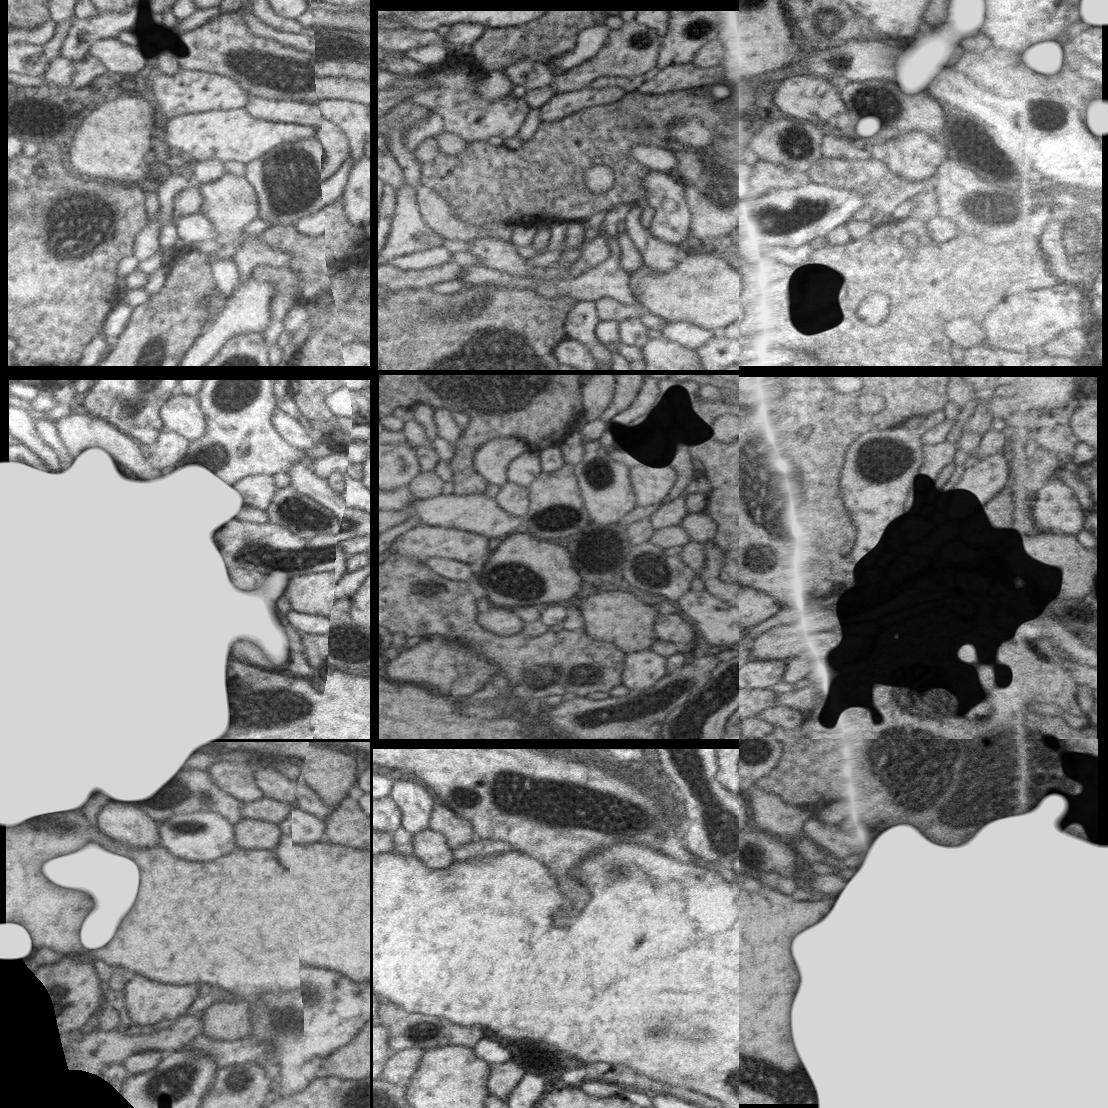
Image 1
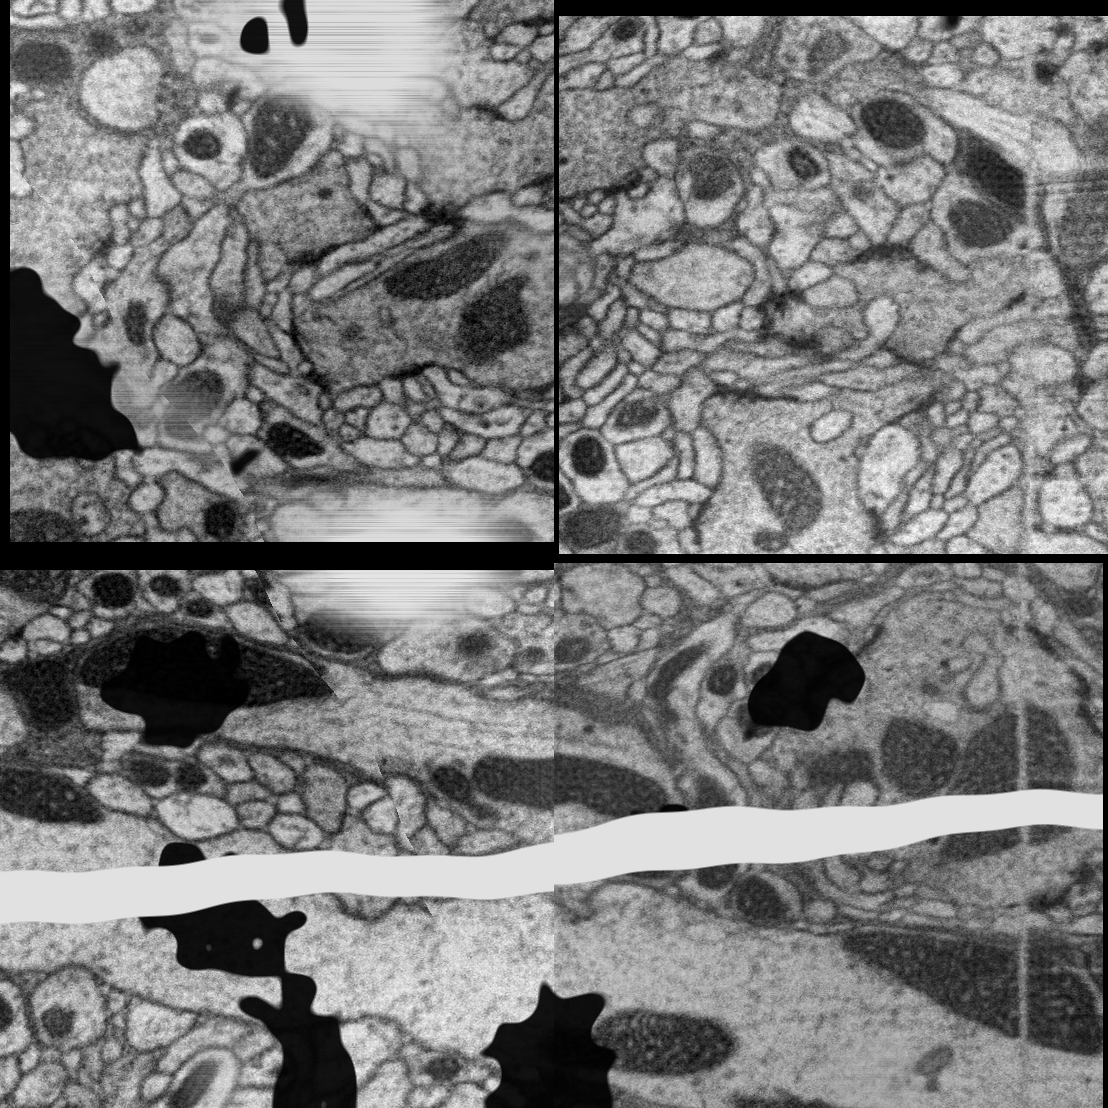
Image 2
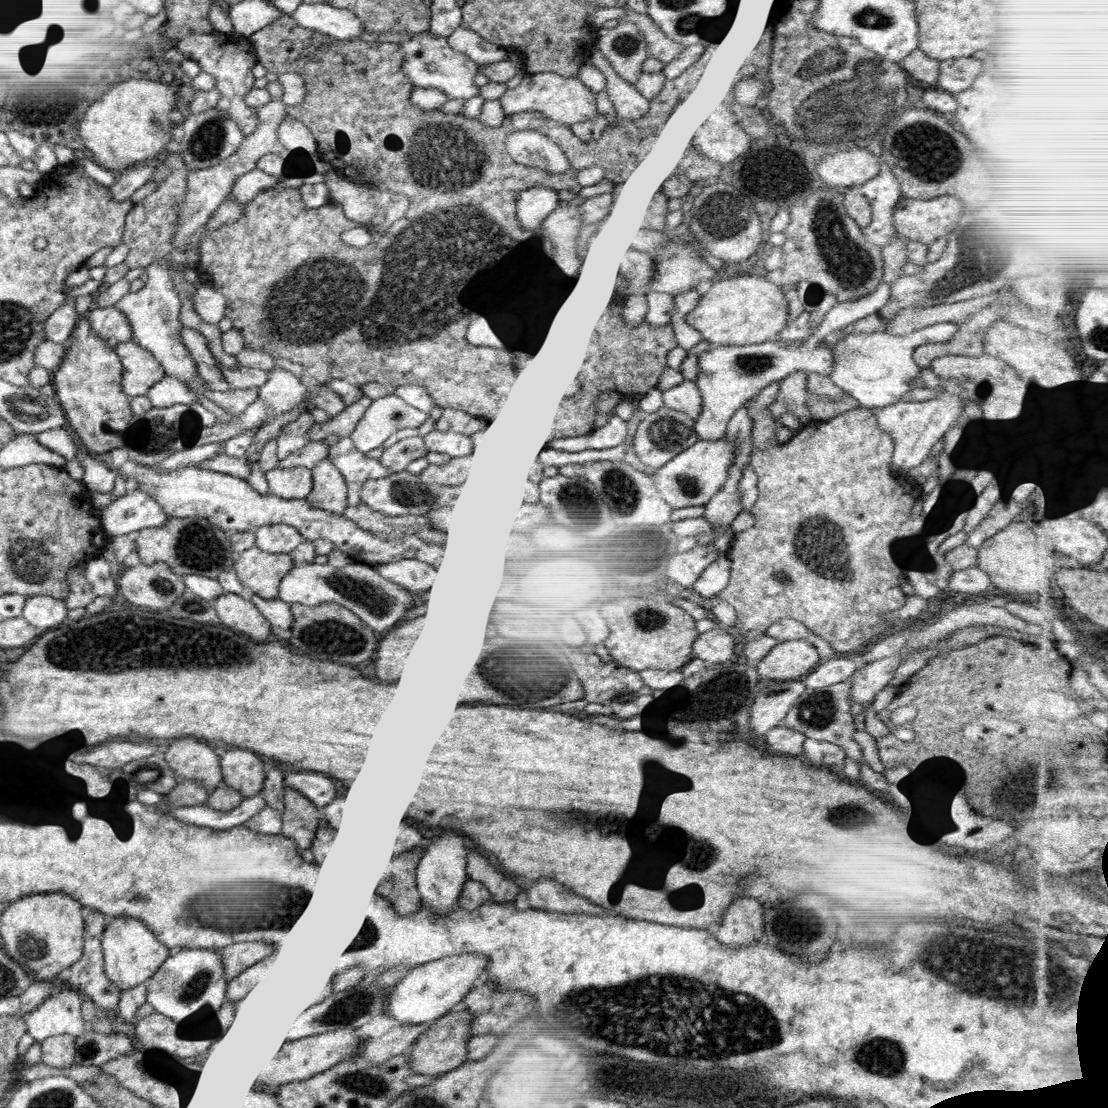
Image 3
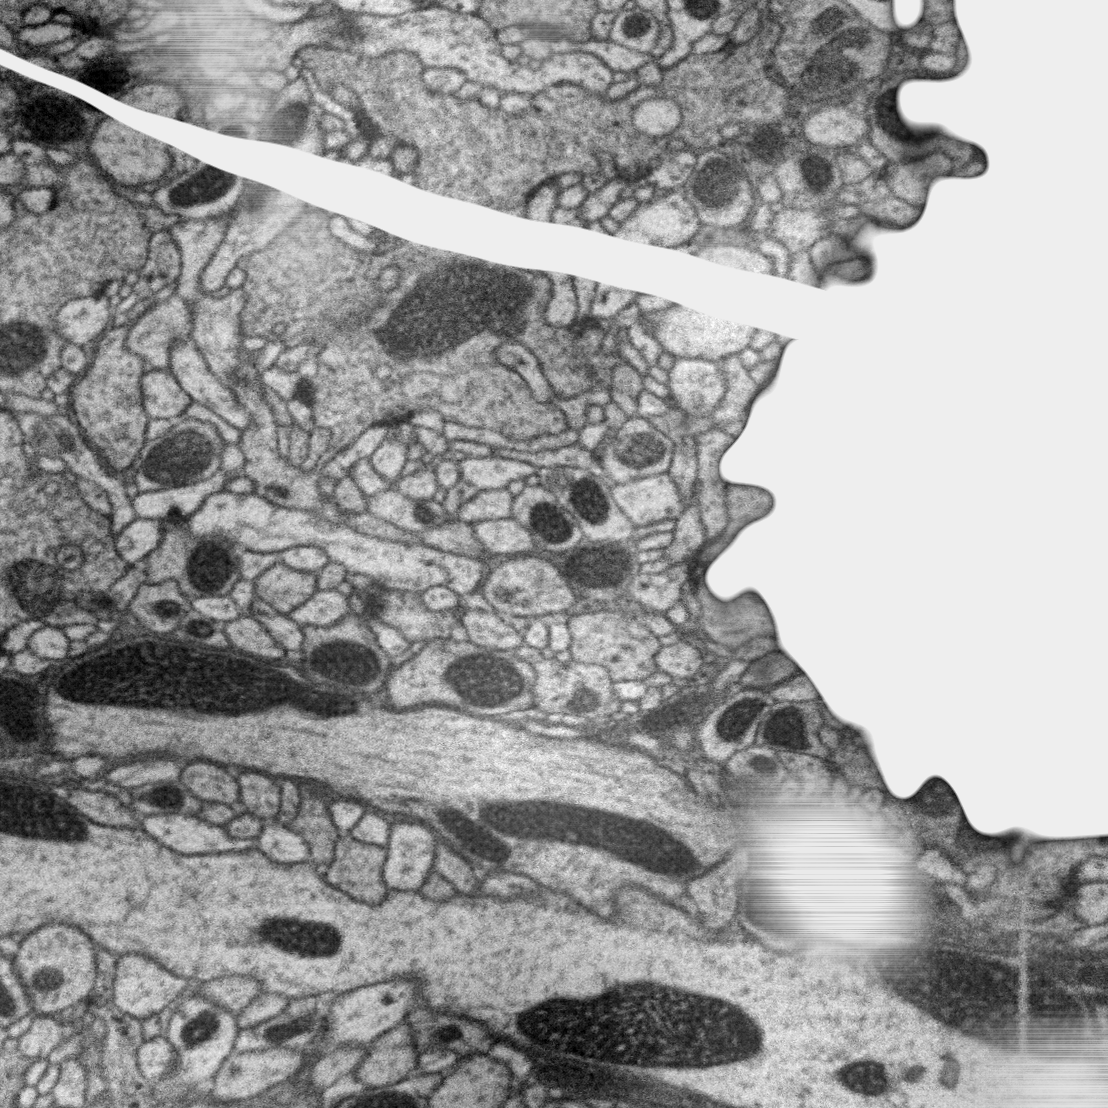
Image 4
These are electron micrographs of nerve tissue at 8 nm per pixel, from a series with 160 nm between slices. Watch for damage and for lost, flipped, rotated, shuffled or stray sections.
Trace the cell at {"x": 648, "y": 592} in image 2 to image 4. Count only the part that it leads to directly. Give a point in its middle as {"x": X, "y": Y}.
{"x": 682, "y": 660}

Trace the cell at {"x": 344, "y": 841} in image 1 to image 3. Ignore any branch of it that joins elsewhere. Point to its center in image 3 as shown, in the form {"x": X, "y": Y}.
{"x": 394, "y": 876}

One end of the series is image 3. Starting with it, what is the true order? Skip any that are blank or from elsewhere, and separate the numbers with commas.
3, 4, 2, 1

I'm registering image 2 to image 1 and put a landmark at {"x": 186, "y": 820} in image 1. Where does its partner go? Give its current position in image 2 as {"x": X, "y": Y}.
{"x": 182, "y": 797}

